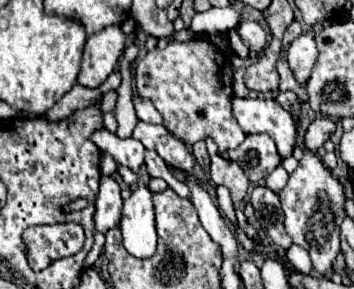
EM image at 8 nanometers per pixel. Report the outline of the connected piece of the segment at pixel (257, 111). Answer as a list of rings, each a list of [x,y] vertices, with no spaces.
[[[233,96],[231,110],[245,134],[265,132],[275,140],[281,158],[293,154],[297,140],[297,124],[295,118],[287,110],[283,110],[275,100]]]

